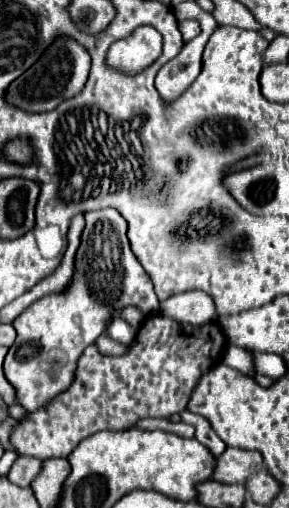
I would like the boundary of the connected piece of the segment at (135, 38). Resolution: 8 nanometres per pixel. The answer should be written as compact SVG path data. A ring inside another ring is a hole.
M140 26L128 38L108 48L106 64L128 76L138 74L162 54L162 45L162 36L155 28Z

